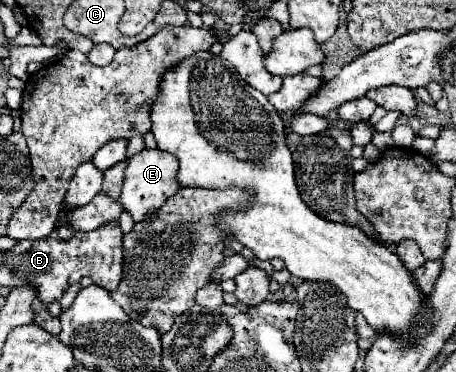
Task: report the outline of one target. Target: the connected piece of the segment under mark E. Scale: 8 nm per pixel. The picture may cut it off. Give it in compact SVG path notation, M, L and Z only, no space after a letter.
M143 148L141 152L133 154L127 160L127 170L125 170L125 182L123 182L123 192L119 202L123 204L125 210L131 212L135 222L141 222L149 218L153 212L159 210L159 206L169 198L169 194L175 194L181 186L177 186L175 174L177 174L177 158L169 152L163 152L159 148L147 150Z

